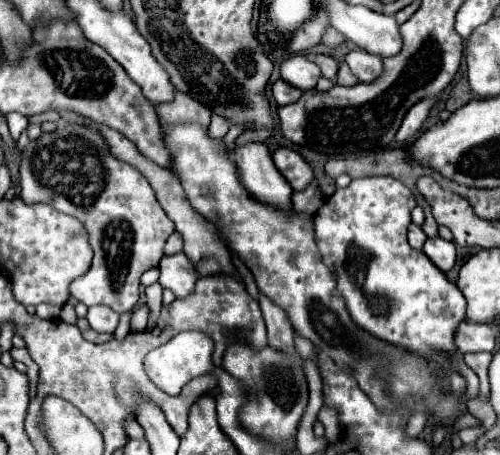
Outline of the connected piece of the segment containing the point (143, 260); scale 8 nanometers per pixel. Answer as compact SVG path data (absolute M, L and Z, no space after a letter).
M65 121L51 133L41 133L39 139L31 141L25 151L21 153L19 161L19 185L21 185L21 197L27 203L49 203L57 211L67 213L83 221L85 229L91 237L93 247L93 263L91 269L73 281L71 295L85 303L87 307L93 305L107 305L117 313L127 313L135 307L139 301L139 279L141 275L151 269L159 267L161 257L165 255L163 247L167 243L167 237L175 231L171 225L171 219L163 213L163 209L157 205L155 193L151 185L147 185L147 179L131 165L119 161L117 157L111 157L111 149L105 141L105 137L91 135L93 125Z

